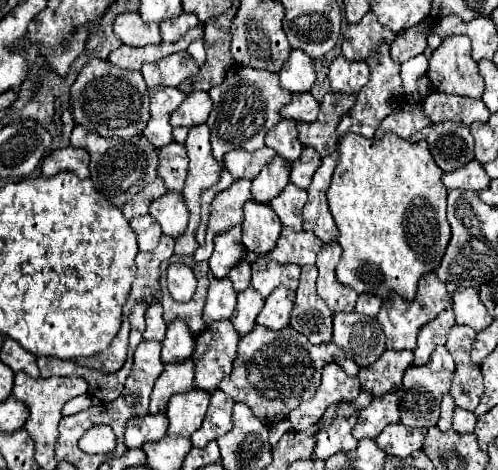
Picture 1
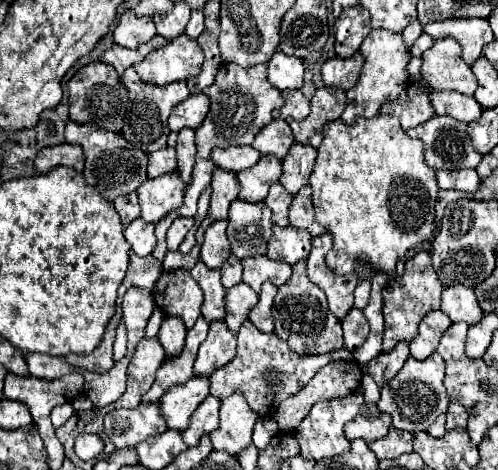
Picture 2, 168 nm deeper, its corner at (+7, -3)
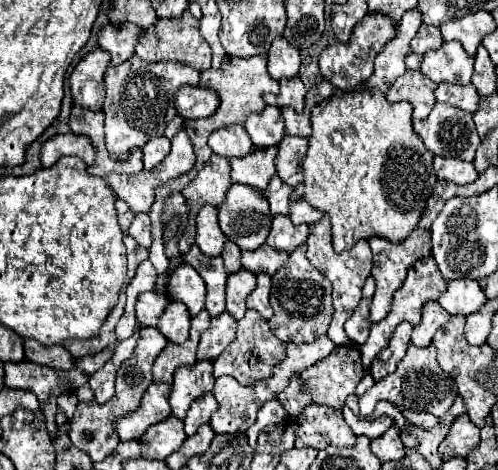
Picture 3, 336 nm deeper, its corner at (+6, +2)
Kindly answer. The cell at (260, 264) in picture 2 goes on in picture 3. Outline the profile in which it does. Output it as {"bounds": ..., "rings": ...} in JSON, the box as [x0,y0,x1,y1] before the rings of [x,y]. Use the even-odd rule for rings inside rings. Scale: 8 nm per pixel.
{"bounds":[242,245,288,275],"rings":[[[262,245],[254,251],[242,251],[242,267],[246,271],[252,271],[254,275],[266,271],[268,275],[274,275],[288,259],[286,251],[276,251],[270,245]]]}

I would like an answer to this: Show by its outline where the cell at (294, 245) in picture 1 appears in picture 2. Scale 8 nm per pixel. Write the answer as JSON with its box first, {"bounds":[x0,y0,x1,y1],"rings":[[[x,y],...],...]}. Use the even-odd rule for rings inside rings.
{"bounds":[267,226,311,264],"rings":[[[273,226],[273,236],[269,240],[267,256],[273,260],[283,260],[287,264],[295,264],[301,258],[307,258],[311,250],[311,234],[305,230],[295,230],[293,226],[281,228]]]}

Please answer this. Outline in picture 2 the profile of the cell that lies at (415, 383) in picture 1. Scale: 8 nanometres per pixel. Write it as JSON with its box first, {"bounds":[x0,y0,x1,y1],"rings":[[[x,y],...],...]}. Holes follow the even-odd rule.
{"bounds":[377,352,451,434],"rings":[[[437,352],[425,360],[415,360],[409,356],[401,372],[381,388],[381,398],[377,402],[379,410],[387,412],[393,418],[393,426],[399,430],[411,434],[427,430],[437,420],[439,414],[447,412],[447,406],[451,402],[443,386],[443,374],[445,374],[445,362]]]}

